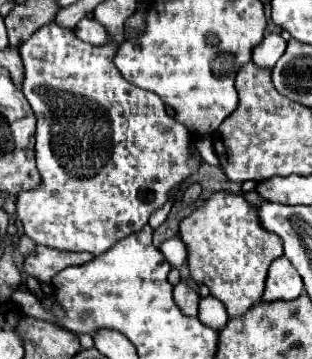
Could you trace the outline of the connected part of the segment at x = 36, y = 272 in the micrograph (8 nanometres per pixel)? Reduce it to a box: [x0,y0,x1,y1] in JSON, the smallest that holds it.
[22,246,94,286]

